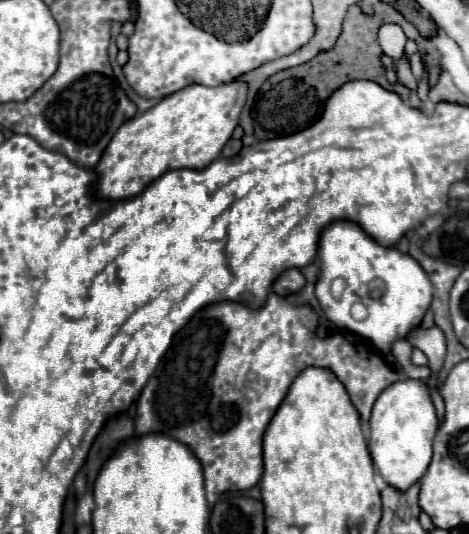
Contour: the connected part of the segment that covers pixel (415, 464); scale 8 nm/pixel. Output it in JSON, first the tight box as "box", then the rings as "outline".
{"box":[369,378,439,492],"outline":[[[407,378],[385,388],[373,406],[369,424],[369,452],[373,464],[377,466],[377,472],[389,486],[393,486],[399,492],[405,492],[407,488],[417,484],[427,472],[433,454],[433,436],[439,428],[439,420],[435,416],[427,384],[421,380]]]}

